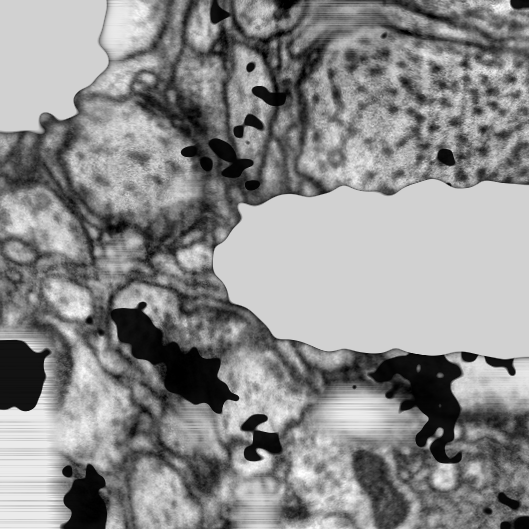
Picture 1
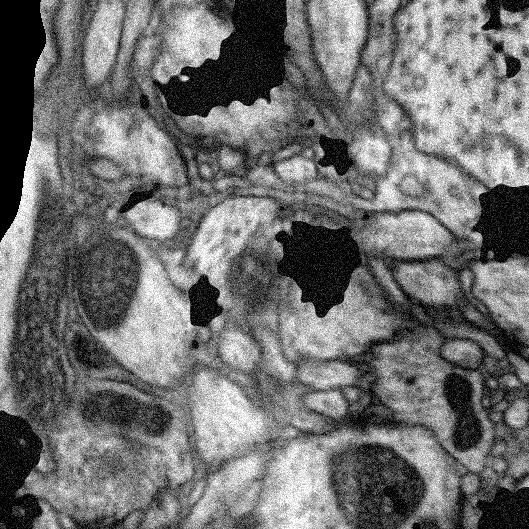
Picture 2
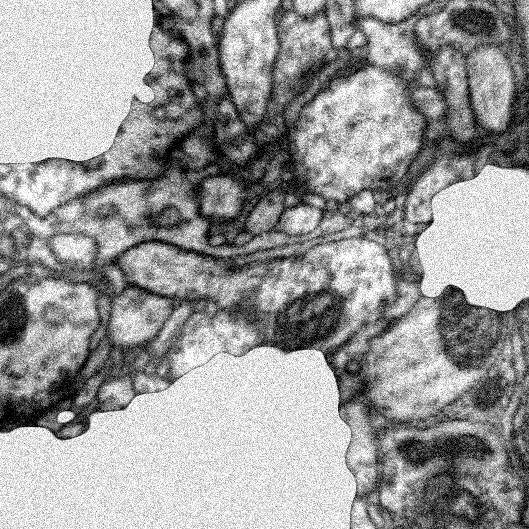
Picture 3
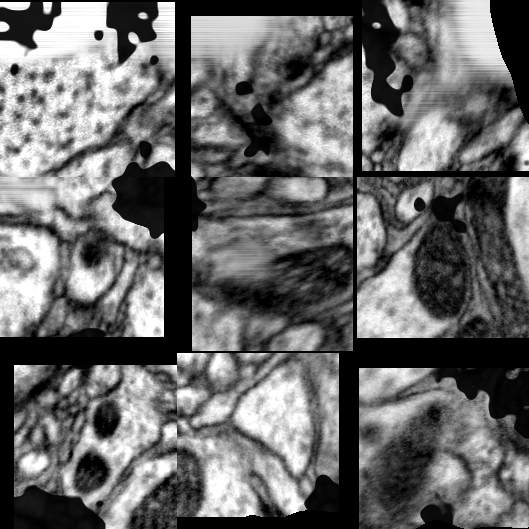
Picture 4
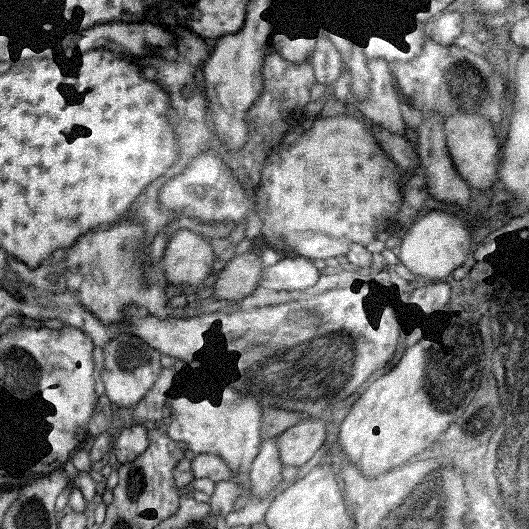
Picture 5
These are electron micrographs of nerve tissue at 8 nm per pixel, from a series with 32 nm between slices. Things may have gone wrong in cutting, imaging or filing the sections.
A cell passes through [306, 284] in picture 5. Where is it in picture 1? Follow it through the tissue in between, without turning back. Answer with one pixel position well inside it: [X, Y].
[201, 256]

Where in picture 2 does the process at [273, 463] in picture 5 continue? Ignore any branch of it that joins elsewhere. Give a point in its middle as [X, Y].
[274, 365]

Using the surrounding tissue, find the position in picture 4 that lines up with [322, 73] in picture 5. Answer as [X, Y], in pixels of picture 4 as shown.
[330, 22]

